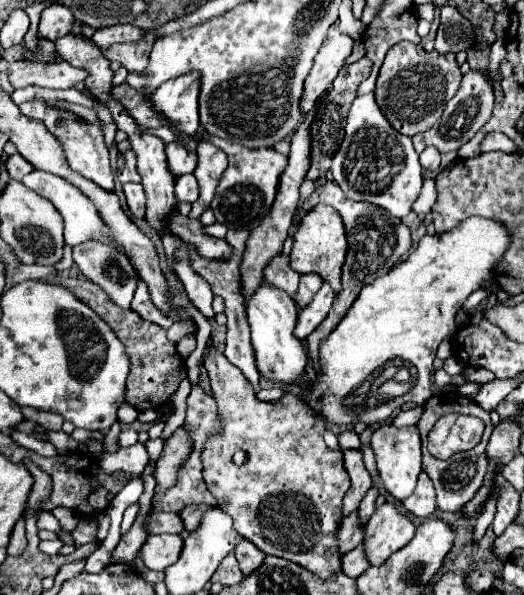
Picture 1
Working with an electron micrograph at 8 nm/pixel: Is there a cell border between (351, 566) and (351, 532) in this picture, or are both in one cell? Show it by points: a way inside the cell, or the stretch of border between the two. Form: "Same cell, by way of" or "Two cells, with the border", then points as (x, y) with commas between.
Two cells, with the border (343, 555), (346, 555), (348, 552), (350, 552), (350, 550), (357, 548), (361, 543), (363, 543)

